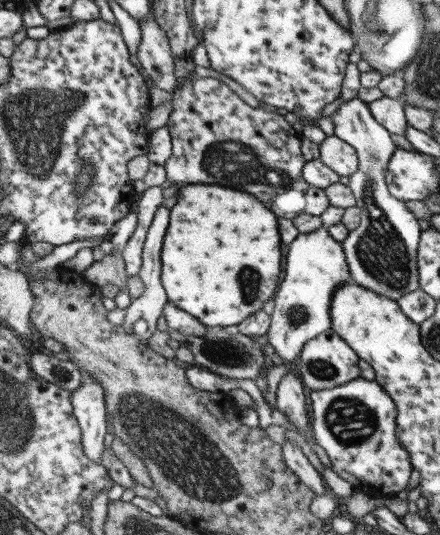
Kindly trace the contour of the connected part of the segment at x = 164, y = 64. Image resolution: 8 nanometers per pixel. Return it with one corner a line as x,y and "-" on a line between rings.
152,16
137,22
140,29
140,44
136,52
143,72
153,85
171,93
177,87
174,76
173,57
165,32

